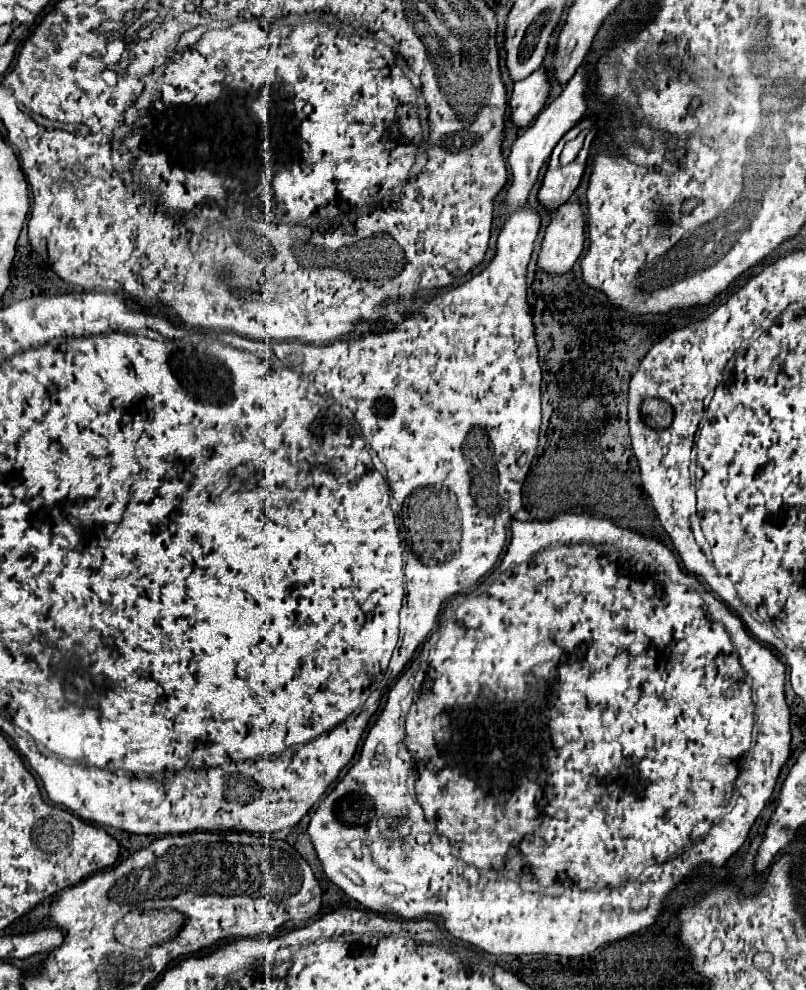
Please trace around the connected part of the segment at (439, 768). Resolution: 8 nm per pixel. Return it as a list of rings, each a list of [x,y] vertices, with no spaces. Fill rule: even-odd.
[[[564,513],[548,521],[512,521],[512,541],[502,563],[494,569],[494,575],[490,573],[472,593],[454,597],[448,602],[440,615],[438,629],[422,645],[422,653],[414,661],[412,669],[408,669],[390,689],[382,713],[368,731],[360,759],[350,767],[342,781],[324,795],[310,819],[308,835],[326,877],[362,907],[374,913],[394,913],[402,919],[420,919],[428,915],[440,917],[452,937],[490,955],[540,953],[576,959],[594,953],[604,943],[624,939],[654,925],[664,911],[666,897],[680,883],[696,877],[700,865],[720,869],[742,847],[752,823],[770,799],[780,769],[790,755],[790,709],[784,697],[786,669],[782,661],[766,645],[750,637],[740,617],[736,617],[722,601],[714,599],[694,575],[680,569],[676,555],[666,545],[592,515]],[[412,669],[416,669],[414,685],[410,681],[414,675]],[[412,689],[414,701],[404,723],[400,701]],[[402,760],[412,761],[416,799],[408,791],[410,765]],[[734,799],[736,809],[732,807],[728,813],[726,807]],[[420,833],[426,833],[430,841],[418,843],[416,839]]]

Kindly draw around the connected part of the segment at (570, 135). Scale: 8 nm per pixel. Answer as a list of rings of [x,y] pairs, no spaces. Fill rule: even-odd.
[[[586,117],[582,119],[576,127],[572,127],[560,141],[558,145],[554,147],[552,155],[550,155],[550,161],[548,161],[548,171],[546,171],[546,177],[542,181],[542,187],[538,191],[538,201],[544,209],[548,209],[550,213],[554,213],[560,205],[564,205],[572,193],[576,191],[580,179],[582,179],[582,173],[584,173],[584,167],[586,167],[586,159],[588,159],[588,151],[590,151],[590,145],[596,137],[596,127],[594,127],[594,121],[592,117]],[[580,131],[588,131],[586,135],[586,141],[584,141],[584,147],[580,151],[580,155],[576,157],[574,163],[566,165],[566,167],[560,167],[558,165],[558,157],[564,149],[564,145],[568,141],[572,141],[574,137],[580,135]]]

